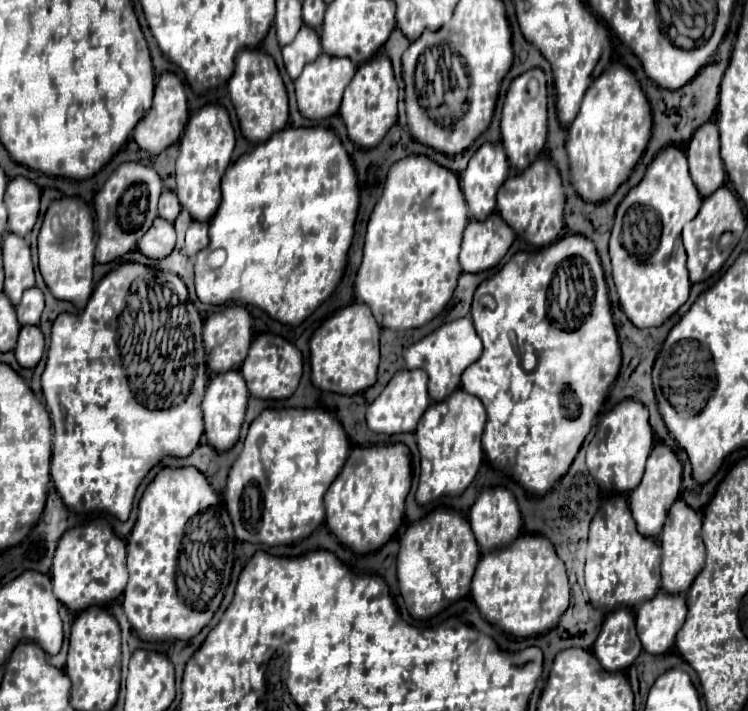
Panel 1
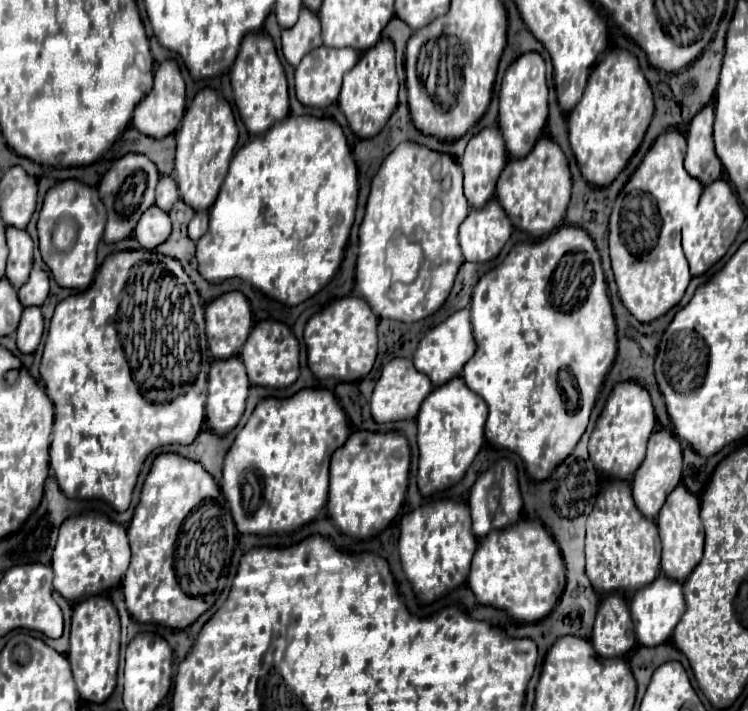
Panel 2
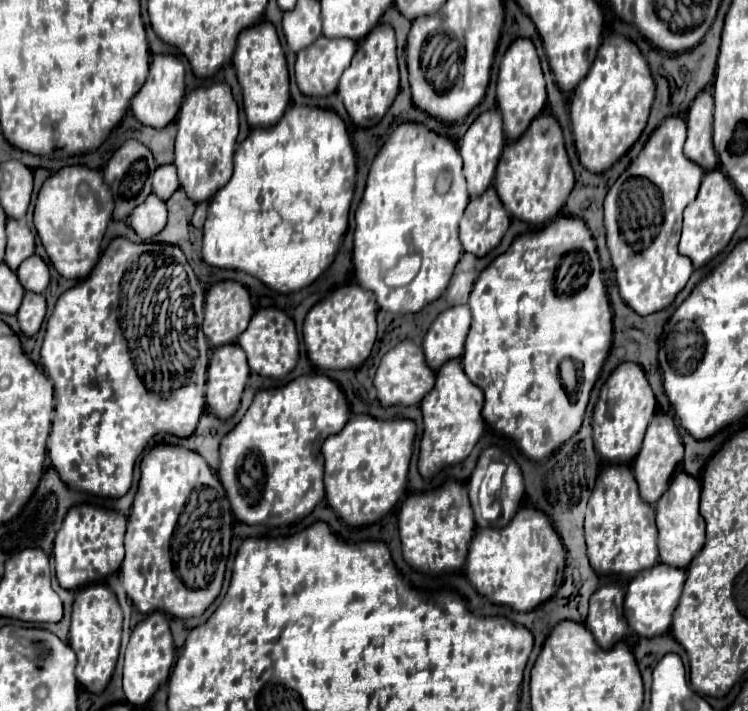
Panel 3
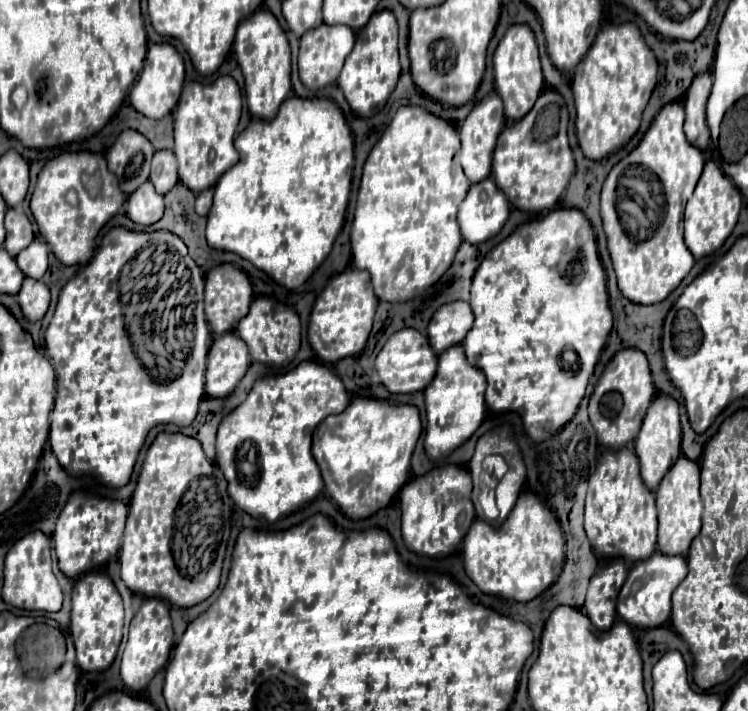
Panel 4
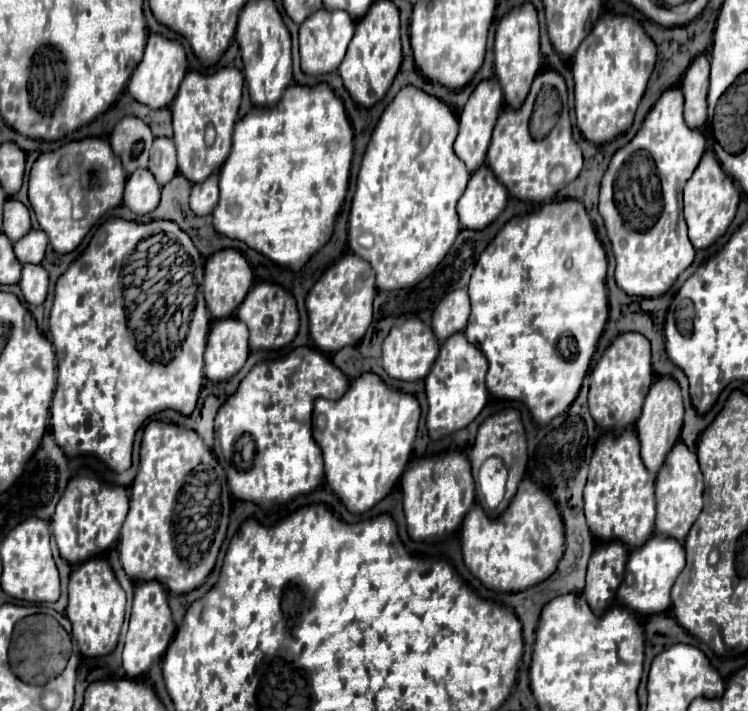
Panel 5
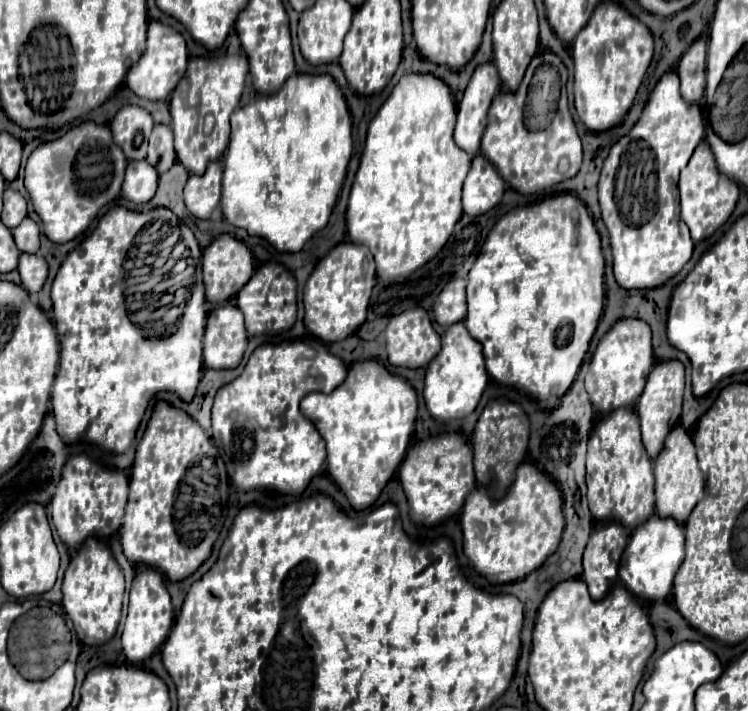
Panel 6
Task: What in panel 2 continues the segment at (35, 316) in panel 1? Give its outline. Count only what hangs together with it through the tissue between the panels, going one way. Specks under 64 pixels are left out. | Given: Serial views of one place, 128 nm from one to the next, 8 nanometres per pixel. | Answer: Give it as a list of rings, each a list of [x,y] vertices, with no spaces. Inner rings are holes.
[[[32,268],[28,280],[18,290],[18,298],[22,306],[42,306],[42,302],[48,296],[48,290],[50,290],[48,274],[40,268]]]

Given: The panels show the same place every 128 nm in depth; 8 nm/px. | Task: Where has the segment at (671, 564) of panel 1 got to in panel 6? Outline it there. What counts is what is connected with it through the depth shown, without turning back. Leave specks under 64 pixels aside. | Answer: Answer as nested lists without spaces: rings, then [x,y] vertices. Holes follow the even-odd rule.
[[[676,424],[670,430],[660,454],[654,458],[654,478],[656,478],[656,514],[670,516],[676,522],[684,524],[694,506],[704,498],[704,474],[700,472],[696,460],[696,446],[692,444],[688,430],[682,428],[680,424]]]

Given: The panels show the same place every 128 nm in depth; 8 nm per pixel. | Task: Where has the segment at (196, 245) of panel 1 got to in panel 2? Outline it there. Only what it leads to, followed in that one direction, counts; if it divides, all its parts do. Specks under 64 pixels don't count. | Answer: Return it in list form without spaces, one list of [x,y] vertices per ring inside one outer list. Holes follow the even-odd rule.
[[[208,210],[196,212],[194,218],[192,218],[192,222],[188,224],[188,236],[192,240],[198,240],[206,230],[208,230]]]

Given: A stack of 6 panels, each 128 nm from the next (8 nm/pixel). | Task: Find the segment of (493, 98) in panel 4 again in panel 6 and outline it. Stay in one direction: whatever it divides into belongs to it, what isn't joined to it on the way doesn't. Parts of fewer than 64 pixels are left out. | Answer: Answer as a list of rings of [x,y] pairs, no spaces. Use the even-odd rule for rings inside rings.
[[[484,62],[476,66],[464,90],[464,96],[458,104],[458,122],[454,130],[454,140],[472,158],[480,150],[480,138],[486,128],[486,112],[500,86],[502,84],[494,62]]]

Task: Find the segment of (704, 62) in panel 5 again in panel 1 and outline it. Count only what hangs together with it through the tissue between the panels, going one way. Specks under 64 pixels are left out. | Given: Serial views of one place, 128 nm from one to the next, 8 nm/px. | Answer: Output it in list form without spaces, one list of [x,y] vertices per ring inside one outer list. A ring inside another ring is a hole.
[[[710,120],[708,124],[702,124],[694,132],[694,136],[686,148],[690,176],[700,192],[700,196],[708,196],[724,184],[724,164],[720,160],[718,150],[720,150],[718,128],[716,128],[714,120]]]

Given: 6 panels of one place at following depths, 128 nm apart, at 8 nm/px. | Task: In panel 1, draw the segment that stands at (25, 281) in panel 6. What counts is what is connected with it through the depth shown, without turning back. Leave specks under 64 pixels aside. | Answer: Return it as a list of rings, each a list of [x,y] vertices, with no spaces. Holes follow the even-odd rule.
[[[22,328],[20,336],[18,336],[18,344],[16,344],[16,360],[20,362],[20,366],[26,368],[34,368],[44,352],[44,336],[42,330],[36,328]]]

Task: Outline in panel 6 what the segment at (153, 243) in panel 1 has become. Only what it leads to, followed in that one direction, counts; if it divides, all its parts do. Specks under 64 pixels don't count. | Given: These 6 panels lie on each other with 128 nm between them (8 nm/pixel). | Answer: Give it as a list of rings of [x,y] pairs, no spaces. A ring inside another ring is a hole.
[[[130,160],[122,184],[122,196],[130,202],[148,202],[158,186],[158,172],[148,160]]]

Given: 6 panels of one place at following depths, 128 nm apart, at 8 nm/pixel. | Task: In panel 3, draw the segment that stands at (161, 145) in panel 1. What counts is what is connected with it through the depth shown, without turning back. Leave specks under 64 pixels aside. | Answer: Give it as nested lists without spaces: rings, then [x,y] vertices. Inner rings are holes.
[[[154,54],[152,62],[150,62],[148,78],[146,78],[144,86],[140,88],[140,92],[132,98],[134,116],[146,126],[162,128],[176,118],[182,98],[184,98],[184,66],[182,66],[182,62],[172,54]]]

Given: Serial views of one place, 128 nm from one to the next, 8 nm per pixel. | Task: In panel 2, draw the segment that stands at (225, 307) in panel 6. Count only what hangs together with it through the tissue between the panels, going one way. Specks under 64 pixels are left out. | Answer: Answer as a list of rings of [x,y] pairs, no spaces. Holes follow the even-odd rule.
[[[232,356],[232,360],[214,360],[208,372],[208,428],[216,434],[232,430],[244,414],[248,388],[250,380],[244,372],[244,362],[238,356]]]

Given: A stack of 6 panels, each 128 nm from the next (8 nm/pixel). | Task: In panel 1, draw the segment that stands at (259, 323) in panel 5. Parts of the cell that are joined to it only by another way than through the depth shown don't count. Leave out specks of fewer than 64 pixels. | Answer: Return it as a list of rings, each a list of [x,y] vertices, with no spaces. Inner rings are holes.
[[[260,334],[252,342],[252,348],[248,350],[248,360],[244,360],[244,364],[240,366],[240,372],[246,378],[246,384],[252,396],[264,398],[264,400],[288,398],[298,388],[298,382],[302,376],[302,354],[294,344],[290,344],[282,336]]]

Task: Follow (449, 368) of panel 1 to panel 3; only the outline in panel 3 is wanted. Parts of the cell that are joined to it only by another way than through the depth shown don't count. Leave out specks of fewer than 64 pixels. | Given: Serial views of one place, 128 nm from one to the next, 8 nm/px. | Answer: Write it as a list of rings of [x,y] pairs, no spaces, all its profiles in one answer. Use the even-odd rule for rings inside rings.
[[[466,304],[444,310],[428,328],[422,348],[426,362],[432,370],[438,370],[446,360],[460,358],[464,354],[464,340],[470,330],[472,314]]]

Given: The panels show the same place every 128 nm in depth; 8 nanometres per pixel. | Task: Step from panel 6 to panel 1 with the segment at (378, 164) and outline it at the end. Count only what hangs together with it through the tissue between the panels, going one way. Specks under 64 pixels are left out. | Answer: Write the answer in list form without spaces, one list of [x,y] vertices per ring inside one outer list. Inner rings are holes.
[[[410,154],[392,164],[384,182],[384,192],[368,220],[368,230],[364,238],[364,258],[354,282],[356,298],[372,310],[380,326],[392,330],[418,328],[444,310],[444,306],[452,298],[456,280],[462,272],[458,254],[462,232],[468,220],[468,204],[464,204],[464,194],[456,172],[436,164],[424,154]]]

